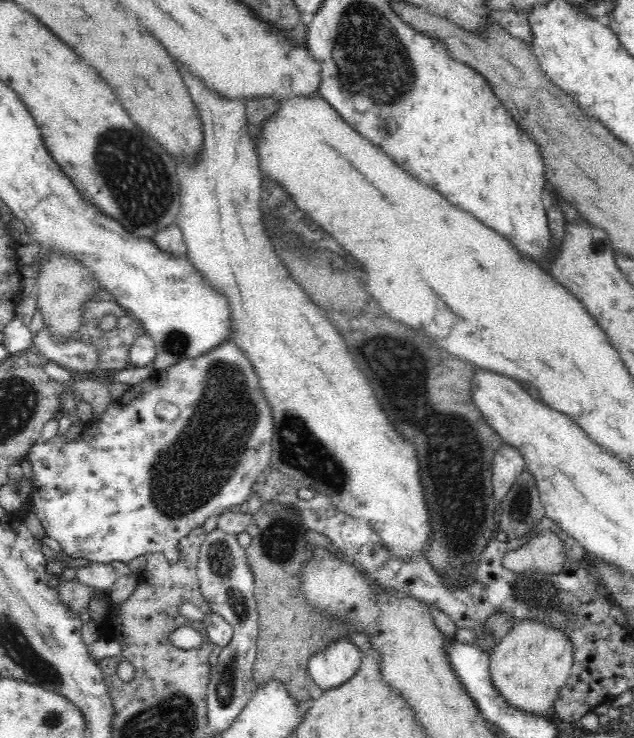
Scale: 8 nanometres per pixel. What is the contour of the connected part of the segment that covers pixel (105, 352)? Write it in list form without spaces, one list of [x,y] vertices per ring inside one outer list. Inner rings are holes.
[[[95,301],[86,302],[84,304],[84,314],[82,314],[82,326],[76,330],[76,334],[72,334],[74,340],[88,342],[94,344],[99,352],[99,368],[109,371],[119,371],[126,368],[129,363],[129,350],[136,337],[140,334],[140,328],[134,319],[126,315],[124,308],[120,307],[114,301]],[[114,314],[117,318],[117,325],[109,331],[102,331],[98,322],[108,316]]]

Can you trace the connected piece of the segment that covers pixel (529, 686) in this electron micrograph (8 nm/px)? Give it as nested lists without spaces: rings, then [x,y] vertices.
[[[520,620],[489,654],[490,680],[510,706],[549,716],[558,692],[571,676],[572,662],[572,645],[563,628],[545,626],[539,620]]]

